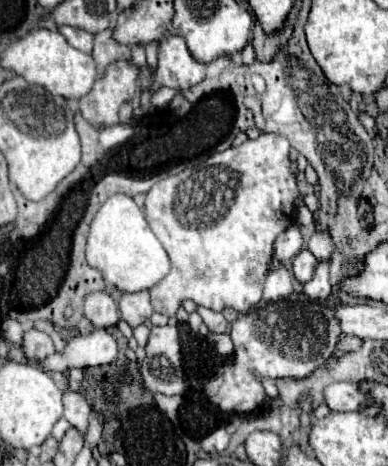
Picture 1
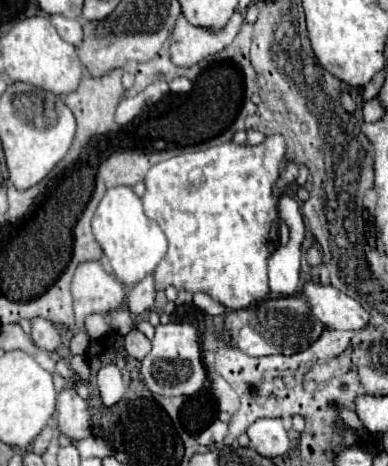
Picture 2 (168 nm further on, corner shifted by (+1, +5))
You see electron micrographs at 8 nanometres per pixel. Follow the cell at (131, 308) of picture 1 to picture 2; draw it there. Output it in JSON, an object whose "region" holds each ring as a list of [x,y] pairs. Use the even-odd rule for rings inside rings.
{"region":[[[153,275],[139,281],[127,295],[127,307],[133,315],[143,315],[145,311],[149,311],[153,301],[155,301],[155,279],[153,279]]]}

